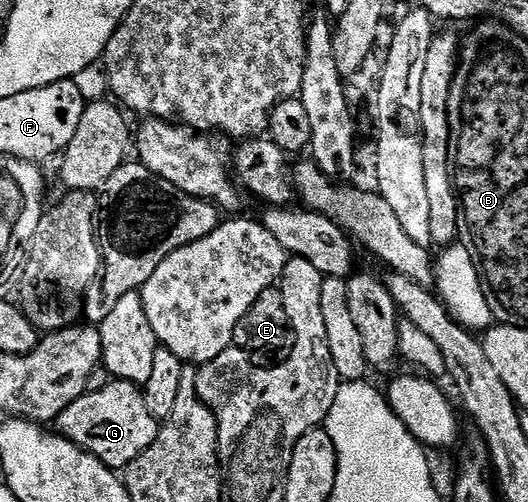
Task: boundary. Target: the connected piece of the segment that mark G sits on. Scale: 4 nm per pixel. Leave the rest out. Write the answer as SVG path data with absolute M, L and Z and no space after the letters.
M111 381L98 393L78 397L78 401L54 420L54 427L64 438L98 457L107 467L123 469L154 442L161 424L150 413L143 390L137 384Z

